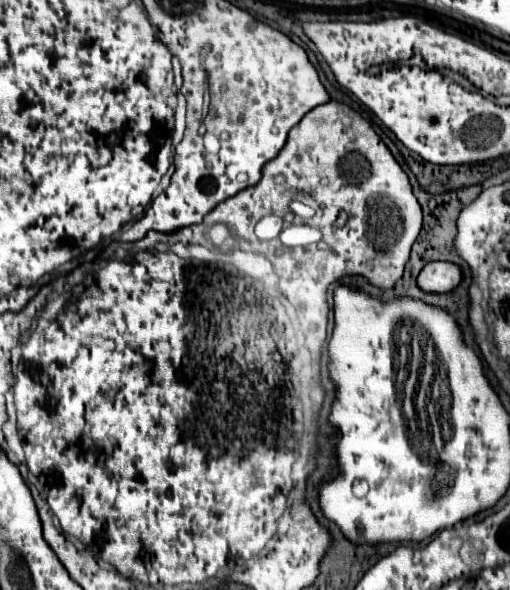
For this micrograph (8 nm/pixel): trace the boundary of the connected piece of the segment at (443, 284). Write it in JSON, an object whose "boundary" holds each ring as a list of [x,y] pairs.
{"boundary":[[[429,262],[417,276],[417,286],[427,294],[451,292],[461,282],[461,270],[449,262]]]}

